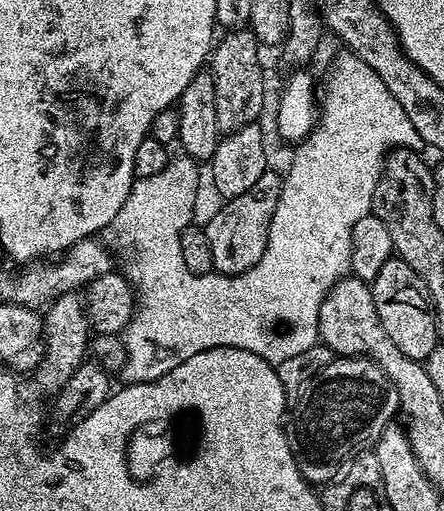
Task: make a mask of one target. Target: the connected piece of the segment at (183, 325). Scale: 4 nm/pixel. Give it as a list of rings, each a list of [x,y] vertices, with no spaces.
[[[345,49],[342,52],[342,55],[334,61],[333,68],[330,69],[329,76],[325,79],[325,96],[322,99],[320,96],[319,99],[317,122],[313,130],[309,132],[309,136],[300,140],[298,147],[301,148],[298,149],[297,156],[294,157],[293,164],[289,167],[289,172],[284,172],[281,192],[279,193],[279,205],[275,205],[273,223],[269,227],[267,249],[263,249],[263,257],[259,257],[256,265],[244,271],[242,275],[219,275],[216,273],[196,275],[191,273],[191,269],[187,269],[187,265],[183,265],[183,253],[179,249],[179,237],[183,233],[183,229],[194,222],[193,210],[195,209],[198,175],[198,164],[194,160],[188,157],[180,157],[181,159],[177,159],[177,157],[170,158],[167,169],[163,169],[163,173],[155,173],[155,177],[137,179],[134,182],[133,187],[129,190],[129,196],[123,205],[123,209],[119,209],[119,213],[115,213],[115,217],[109,222],[107,228],[107,235],[113,238],[114,244],[112,243],[112,246],[118,252],[121,250],[125,254],[126,263],[123,274],[132,283],[137,297],[137,310],[134,311],[132,321],[127,324],[123,332],[123,340],[126,345],[126,365],[123,370],[123,377],[125,377],[124,382],[126,384],[154,383],[159,377],[171,373],[171,369],[175,369],[175,365],[183,365],[183,361],[188,361],[190,357],[195,357],[195,353],[203,353],[207,349],[215,349],[216,347],[247,349],[251,353],[263,357],[269,363],[276,365],[287,361],[287,357],[295,357],[298,353],[311,349],[319,341],[317,334],[319,309],[323,305],[326,293],[340,279],[344,279],[350,274],[351,229],[355,229],[355,221],[359,221],[359,217],[370,214],[375,185],[379,181],[381,170],[385,168],[387,152],[398,147],[407,147],[409,150],[418,153],[426,150],[423,137],[419,137],[419,133],[415,133],[415,125],[411,125],[407,113],[403,113],[403,105],[399,105],[399,101],[395,101],[395,97],[391,97],[387,85],[383,85],[383,81],[379,81],[379,73],[375,73],[375,69],[371,69],[371,65],[367,65],[352,51]]]

